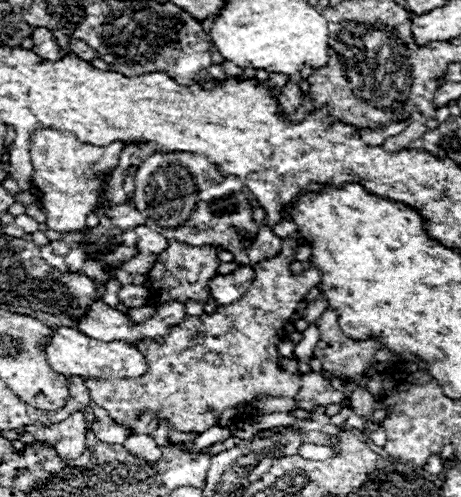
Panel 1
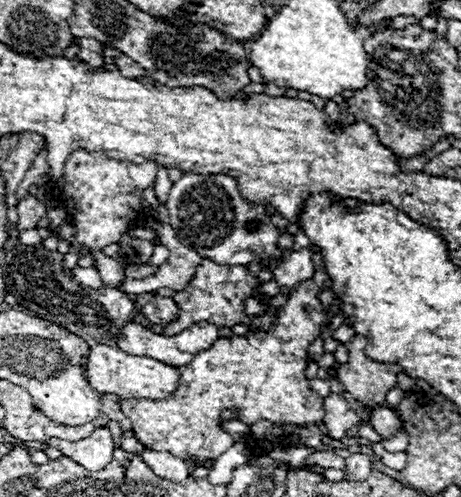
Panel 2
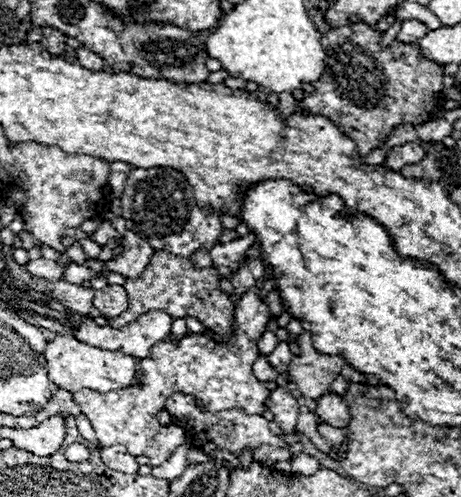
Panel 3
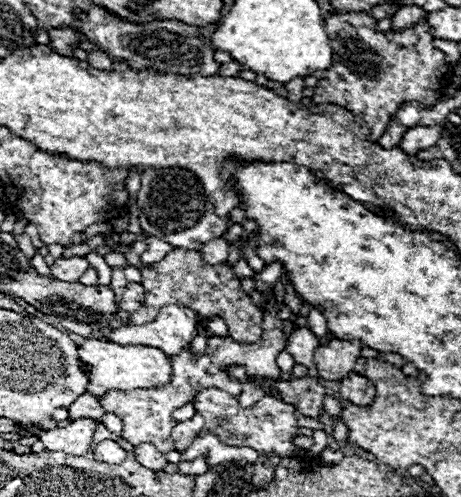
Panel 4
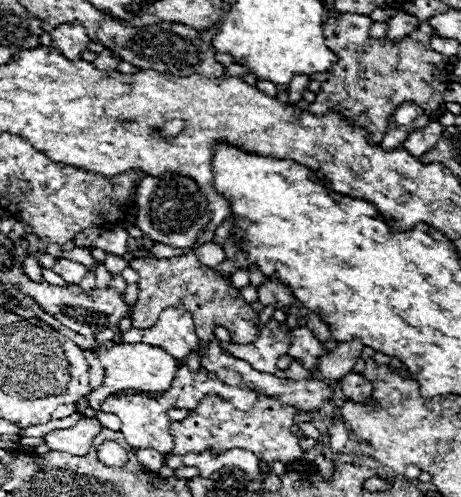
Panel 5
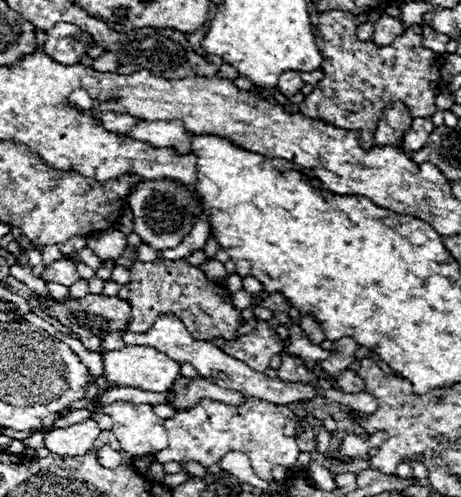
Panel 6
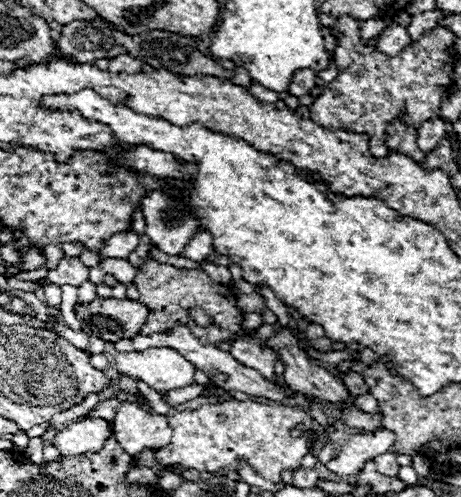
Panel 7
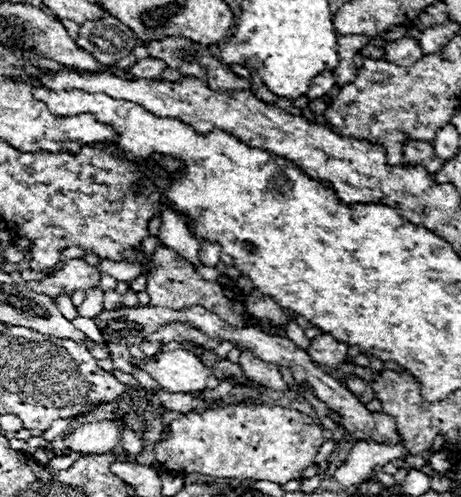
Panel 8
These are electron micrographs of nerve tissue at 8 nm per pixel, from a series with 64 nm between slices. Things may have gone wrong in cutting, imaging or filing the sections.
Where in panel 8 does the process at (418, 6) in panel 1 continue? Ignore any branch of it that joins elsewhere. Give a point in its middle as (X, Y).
(406, 51)

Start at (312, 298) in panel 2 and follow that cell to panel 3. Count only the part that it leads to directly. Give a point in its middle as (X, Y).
(221, 377)

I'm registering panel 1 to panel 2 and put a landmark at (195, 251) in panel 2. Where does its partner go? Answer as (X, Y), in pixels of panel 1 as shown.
(163, 235)

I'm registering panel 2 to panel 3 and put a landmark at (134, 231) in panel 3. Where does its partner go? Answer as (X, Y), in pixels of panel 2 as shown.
(181, 241)

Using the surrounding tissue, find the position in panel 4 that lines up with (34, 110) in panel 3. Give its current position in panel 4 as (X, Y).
(42, 112)

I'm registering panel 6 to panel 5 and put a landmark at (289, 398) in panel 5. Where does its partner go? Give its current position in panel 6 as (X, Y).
(283, 397)

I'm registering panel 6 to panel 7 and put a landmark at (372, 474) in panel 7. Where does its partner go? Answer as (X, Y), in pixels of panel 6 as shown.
(368, 472)

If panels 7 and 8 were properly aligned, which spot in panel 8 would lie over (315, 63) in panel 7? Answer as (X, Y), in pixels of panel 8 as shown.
(330, 69)

